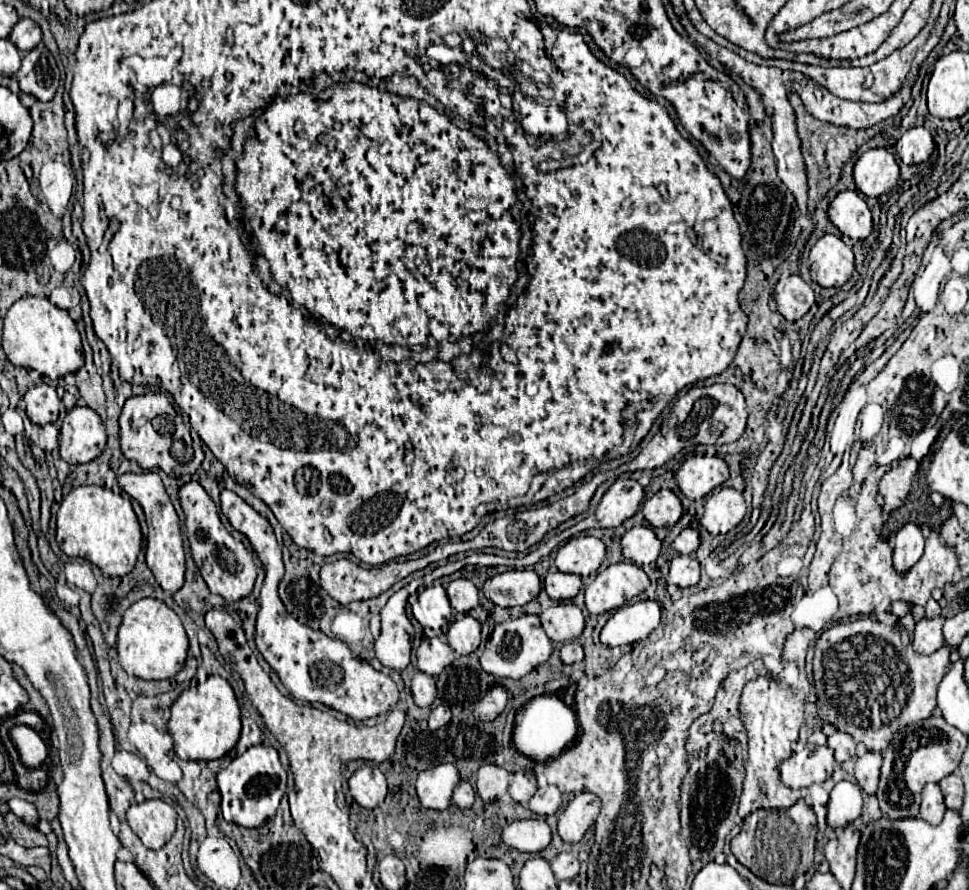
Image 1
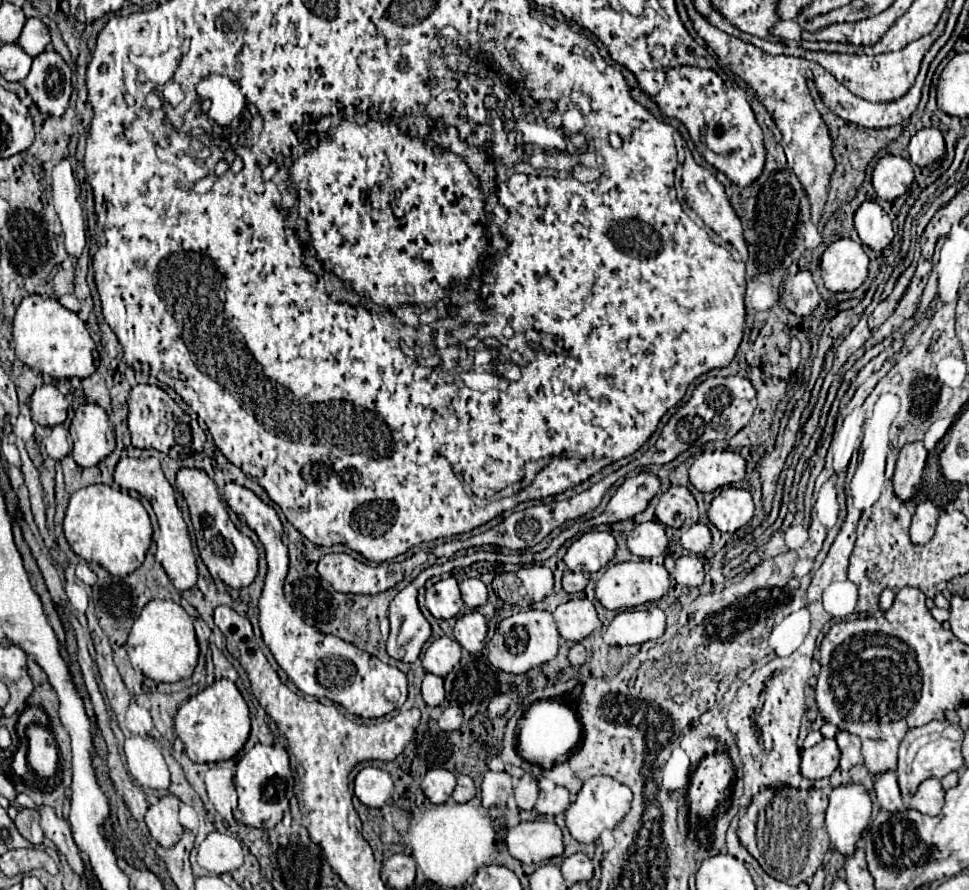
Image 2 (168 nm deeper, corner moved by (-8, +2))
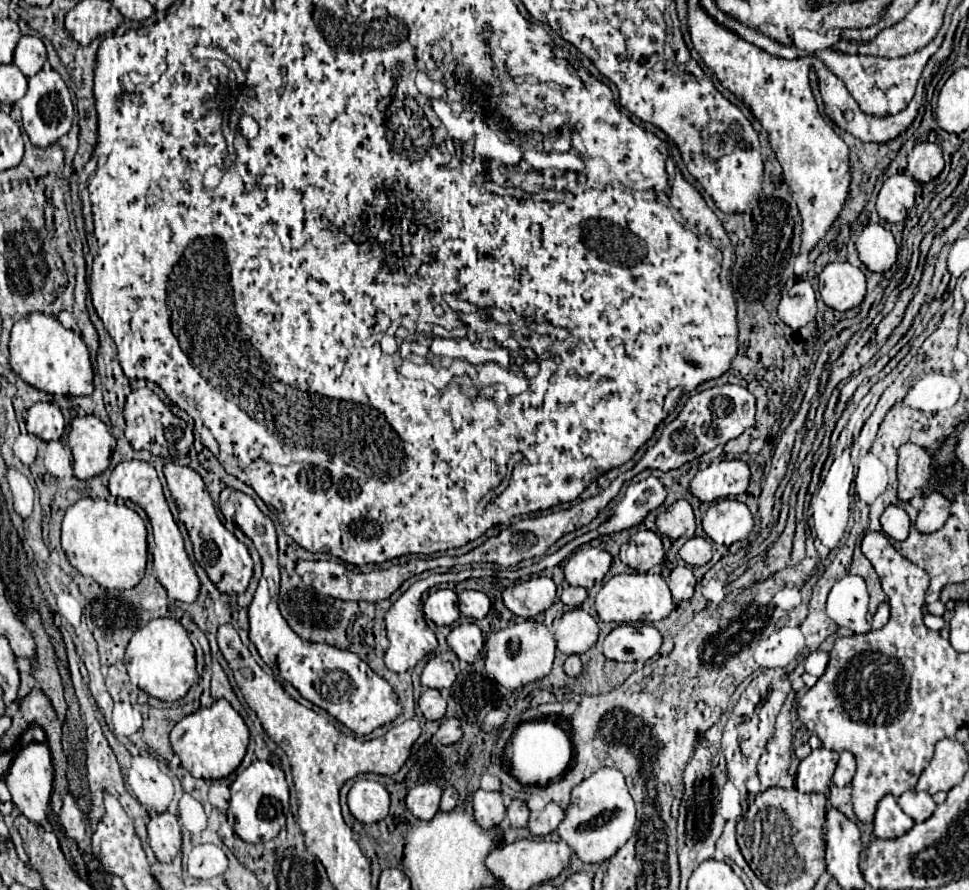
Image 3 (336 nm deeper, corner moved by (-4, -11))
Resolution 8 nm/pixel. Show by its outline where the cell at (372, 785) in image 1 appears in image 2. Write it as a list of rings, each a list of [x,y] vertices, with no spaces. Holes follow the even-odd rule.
[[[362,768],[354,780],[354,794],[368,808],[382,808],[390,802],[392,790],[394,782],[390,774],[380,768]]]

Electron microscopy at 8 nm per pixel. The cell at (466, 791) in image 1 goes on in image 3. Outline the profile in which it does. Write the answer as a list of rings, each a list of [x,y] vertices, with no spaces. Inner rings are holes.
[[[446,787],[440,801],[440,811],[452,811],[456,805],[458,805],[458,791],[454,787]]]

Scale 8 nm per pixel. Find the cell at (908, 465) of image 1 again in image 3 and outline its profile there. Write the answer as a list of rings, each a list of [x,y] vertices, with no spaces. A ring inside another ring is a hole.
[[[906,443],[898,449],[898,499],[908,503],[912,497],[922,495],[922,491],[928,485],[930,479],[930,455],[926,453],[926,449],[914,445],[914,443]]]

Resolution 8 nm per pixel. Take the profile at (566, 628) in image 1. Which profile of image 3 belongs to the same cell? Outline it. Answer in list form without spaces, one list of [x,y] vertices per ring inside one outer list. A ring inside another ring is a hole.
[[[584,609],[566,611],[552,623],[552,637],[566,655],[580,655],[588,651],[598,639],[598,625]]]

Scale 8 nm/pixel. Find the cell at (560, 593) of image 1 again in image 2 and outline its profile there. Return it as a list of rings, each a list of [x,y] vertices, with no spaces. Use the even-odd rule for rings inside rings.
[[[564,572],[564,578],[562,578],[562,586],[568,594],[580,594],[588,584],[588,578],[584,574],[576,574],[576,572]]]

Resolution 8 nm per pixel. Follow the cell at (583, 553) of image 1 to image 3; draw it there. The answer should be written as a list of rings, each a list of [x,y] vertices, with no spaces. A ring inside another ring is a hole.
[[[584,545],[564,565],[564,577],[574,587],[592,589],[594,583],[602,581],[604,575],[610,571],[612,555],[604,549]]]

